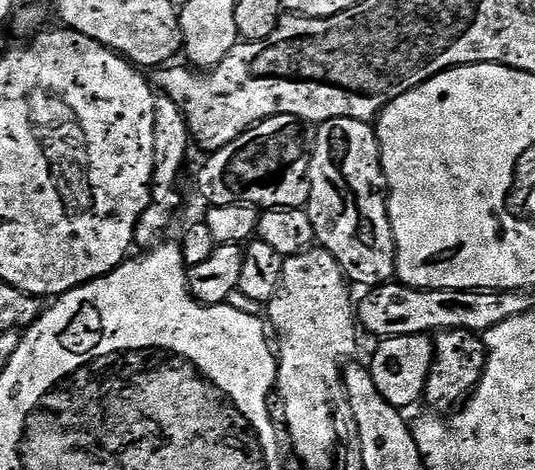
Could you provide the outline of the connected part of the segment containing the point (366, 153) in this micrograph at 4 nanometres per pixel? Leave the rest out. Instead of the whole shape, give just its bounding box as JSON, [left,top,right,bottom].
[305,119,396,289]

